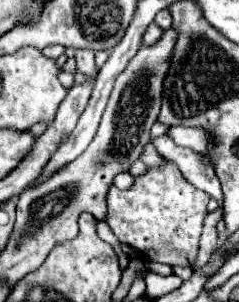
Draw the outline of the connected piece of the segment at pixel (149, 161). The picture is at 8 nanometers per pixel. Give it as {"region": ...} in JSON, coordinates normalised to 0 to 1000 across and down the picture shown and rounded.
{"region":[[[623,470],[607,483],[607,493],[598,493],[598,507],[590,507],[590,533],[598,533],[607,546],[665,546],[674,520],[657,513],[657,500],[649,500],[649,487],[636,470]]]}

